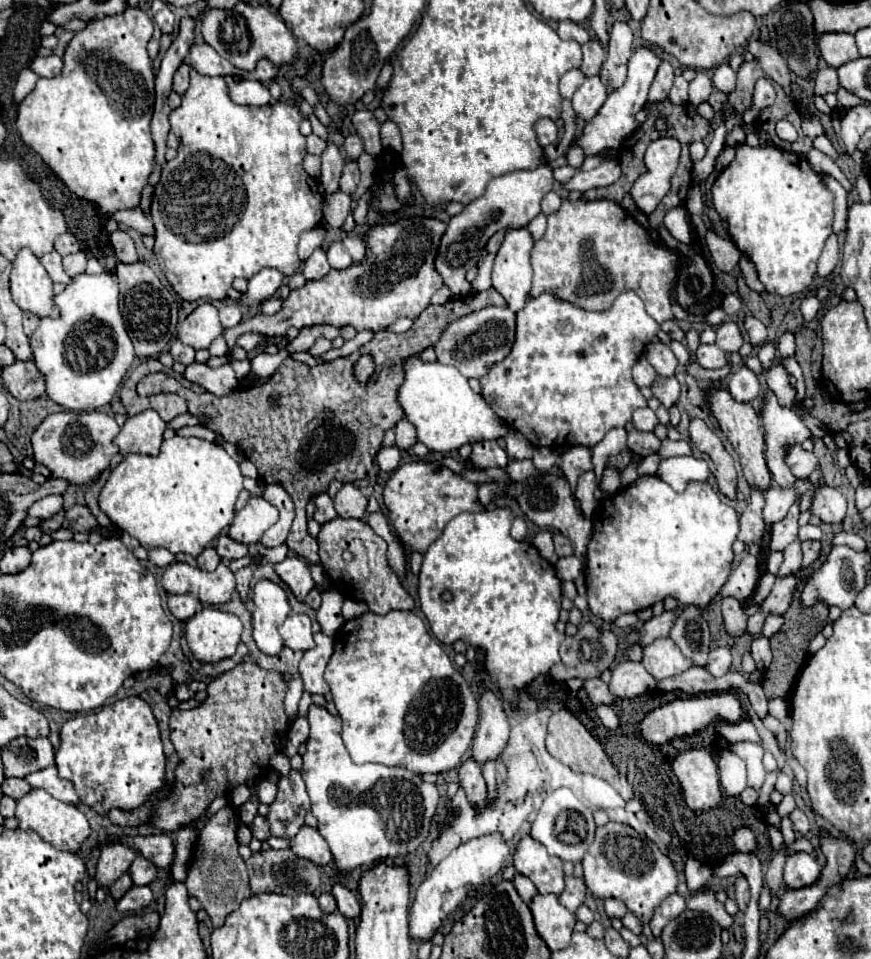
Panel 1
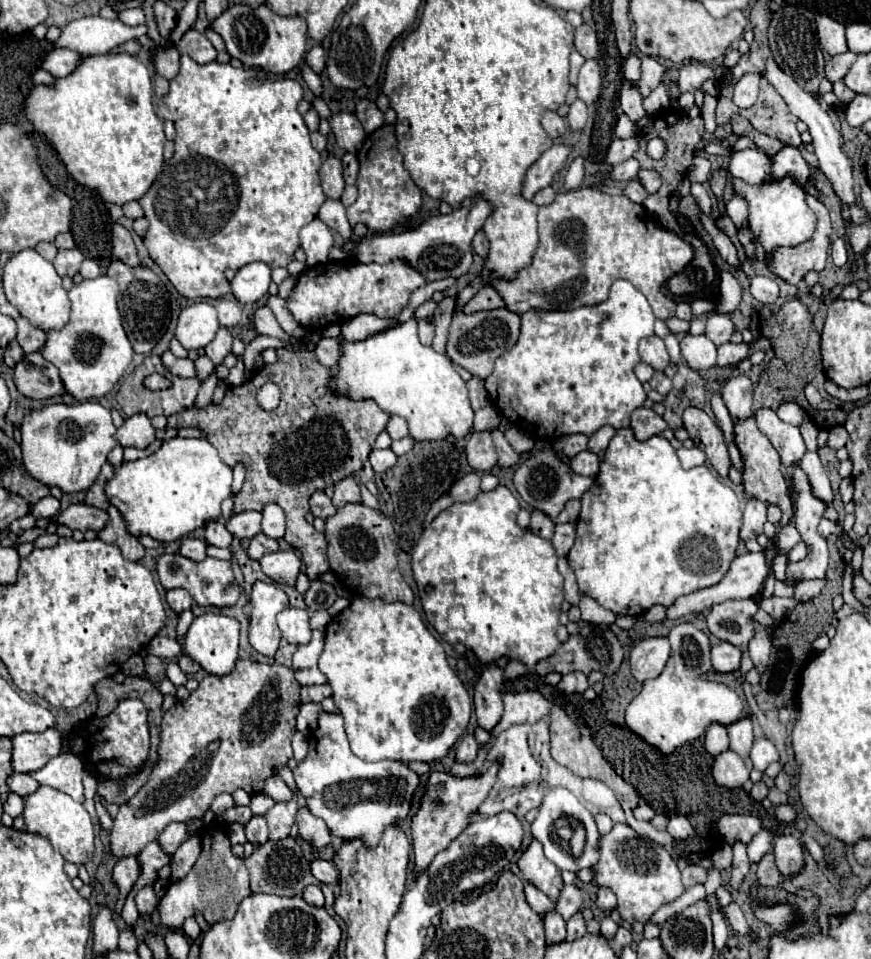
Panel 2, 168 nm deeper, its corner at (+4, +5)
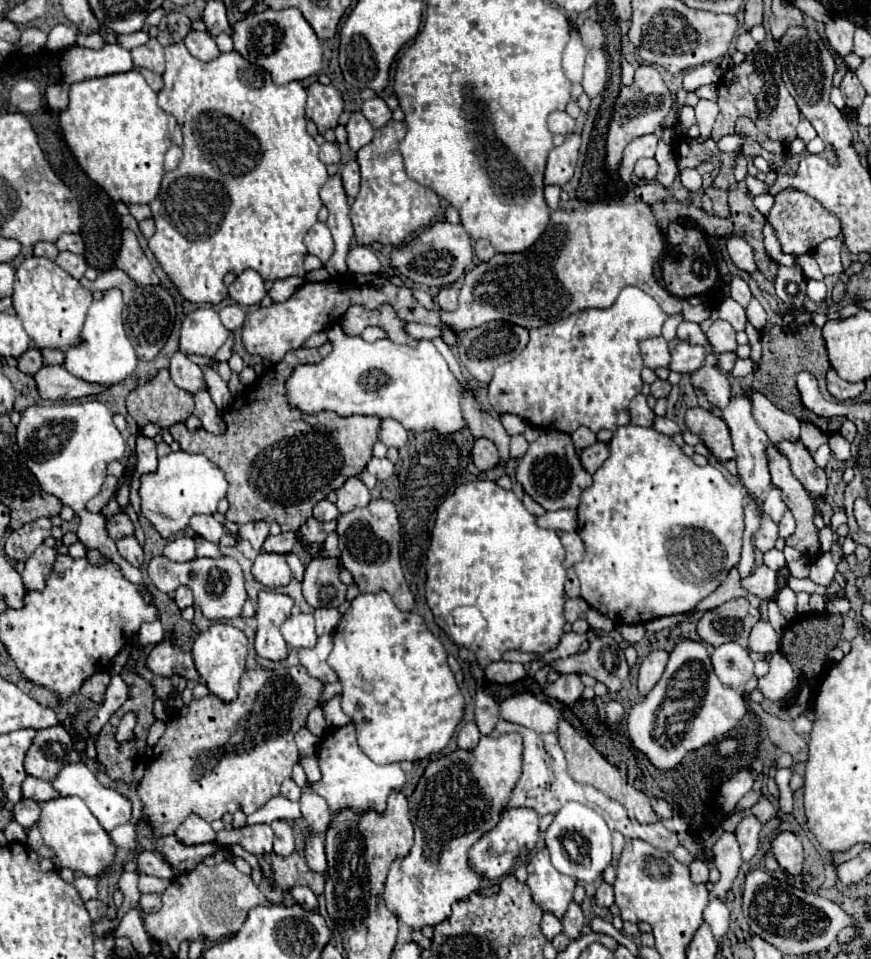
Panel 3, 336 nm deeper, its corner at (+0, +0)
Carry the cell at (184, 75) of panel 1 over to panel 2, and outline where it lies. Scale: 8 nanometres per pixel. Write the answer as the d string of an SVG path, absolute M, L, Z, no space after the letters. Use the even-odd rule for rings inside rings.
M157 47L153 51L153 69L157 75L165 77L165 79L173 79L177 77L177 71L179 71L179 51L175 47L171 49L163 49L163 47Z

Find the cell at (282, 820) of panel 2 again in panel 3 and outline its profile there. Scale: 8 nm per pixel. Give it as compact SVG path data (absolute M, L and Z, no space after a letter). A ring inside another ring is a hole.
M275 820L271 824L273 832L275 832L275 842L273 842L273 852L279 856L291 856L295 850L295 842L293 842L293 830L285 820Z

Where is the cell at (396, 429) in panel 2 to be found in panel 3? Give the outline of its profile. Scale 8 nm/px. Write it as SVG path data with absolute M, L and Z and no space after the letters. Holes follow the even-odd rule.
M383 418L381 420L381 428L377 432L377 438L379 442L383 442L385 446L395 446L395 448L401 448L407 440L407 430L397 422L397 420L391 420L391 418Z

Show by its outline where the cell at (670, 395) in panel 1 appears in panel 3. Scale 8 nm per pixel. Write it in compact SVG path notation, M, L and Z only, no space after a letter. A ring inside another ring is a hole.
M657 378L657 380L651 384L651 394L653 394L655 398L667 398L669 392L671 392L671 384L669 384L667 380L659 380L659 378Z

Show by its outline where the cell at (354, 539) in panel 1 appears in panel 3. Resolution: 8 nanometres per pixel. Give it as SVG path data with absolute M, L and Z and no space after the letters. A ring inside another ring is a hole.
M371 500L363 508L355 508L337 518L337 534L339 548L343 552L343 566L353 574L355 584L361 592L381 592L387 590L401 610L411 610L413 594L405 582L401 560L399 560L399 544L401 544L401 526L397 518L395 504L391 500Z

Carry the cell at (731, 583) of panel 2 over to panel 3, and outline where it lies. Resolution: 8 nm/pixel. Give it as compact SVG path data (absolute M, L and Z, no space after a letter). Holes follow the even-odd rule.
M759 566L749 578L743 578L741 582L757 598L771 598L777 592L777 574L767 566Z

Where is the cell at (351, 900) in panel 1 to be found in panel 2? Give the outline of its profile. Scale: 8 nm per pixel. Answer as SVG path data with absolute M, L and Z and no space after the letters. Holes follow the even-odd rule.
M317 859L317 861L313 861L311 863L311 873L313 873L313 877L317 877L321 883L333 883L333 885L339 885L339 875L337 875L337 869L335 869L335 865L333 863L329 863L329 861L321 861L321 859Z

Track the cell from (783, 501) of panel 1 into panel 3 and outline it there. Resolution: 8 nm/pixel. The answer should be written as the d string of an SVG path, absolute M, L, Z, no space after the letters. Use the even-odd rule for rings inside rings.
M785 512L785 516L779 522L779 536L781 538L789 538L795 532L795 520L791 512Z

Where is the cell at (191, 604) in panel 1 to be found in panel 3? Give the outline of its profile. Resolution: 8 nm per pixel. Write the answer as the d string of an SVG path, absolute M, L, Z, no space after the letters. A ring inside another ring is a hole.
M185 586L177 588L177 590L175 590L175 602L177 602L177 606L179 606L181 610L187 608L187 606L193 606L193 592L191 592L189 588L185 588Z

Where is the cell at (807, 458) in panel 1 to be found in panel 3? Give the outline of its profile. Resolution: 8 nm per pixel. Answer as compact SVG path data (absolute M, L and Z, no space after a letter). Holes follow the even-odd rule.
M747 388L745 396L749 396L753 404L753 418L755 422L765 430L771 442L781 442L781 440L797 440L799 438L799 420L793 414L787 414L779 410L775 404L767 400L761 392L755 388Z

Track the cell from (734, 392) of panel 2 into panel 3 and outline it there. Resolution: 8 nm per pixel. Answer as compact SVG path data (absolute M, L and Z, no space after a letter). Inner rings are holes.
M735 396L729 406L723 410L723 420L727 422L731 436L733 436L733 448L737 452L737 472L739 478L747 490L749 496L755 498L757 506L761 506L759 496L769 490L773 486L771 482L771 474L769 474L769 460L767 460L767 448L771 446L771 440L767 438L767 434L757 426L753 414L751 414L751 400L747 396Z

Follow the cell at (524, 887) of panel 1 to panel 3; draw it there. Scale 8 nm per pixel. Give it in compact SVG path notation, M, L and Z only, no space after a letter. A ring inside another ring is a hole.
M543 914L541 920L541 932L547 940L553 940L553 936L557 936L561 932L561 922L553 916L553 914Z

